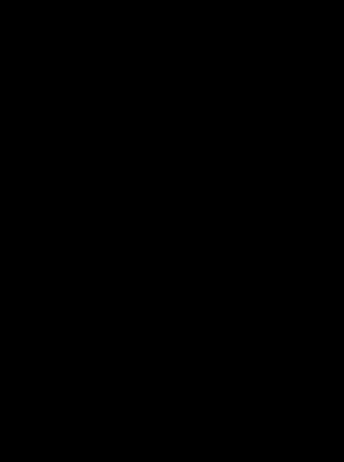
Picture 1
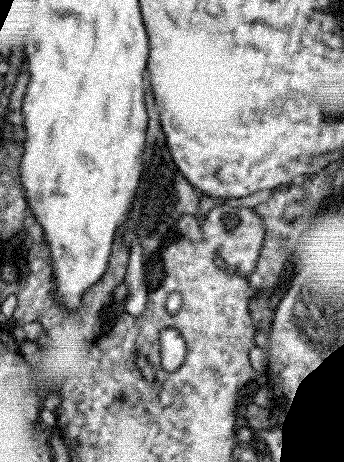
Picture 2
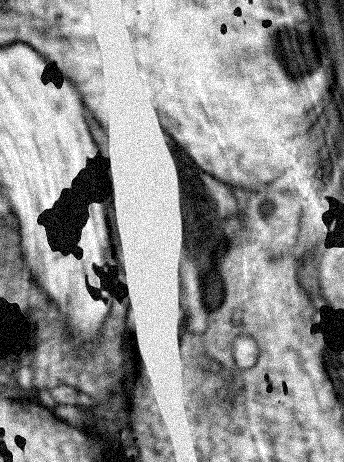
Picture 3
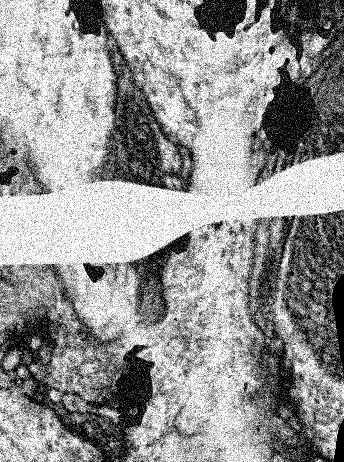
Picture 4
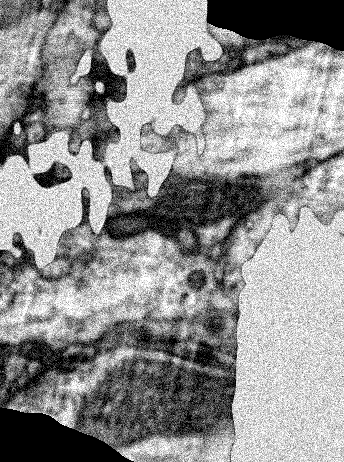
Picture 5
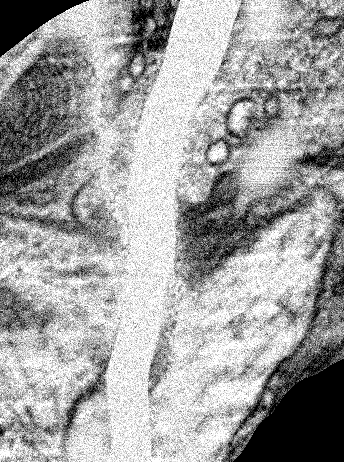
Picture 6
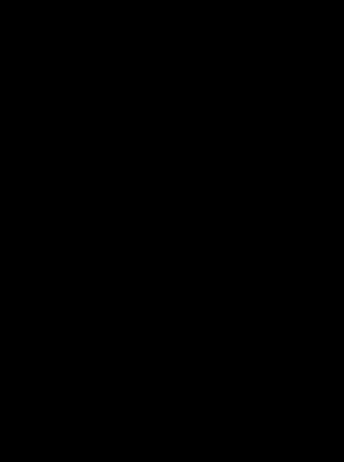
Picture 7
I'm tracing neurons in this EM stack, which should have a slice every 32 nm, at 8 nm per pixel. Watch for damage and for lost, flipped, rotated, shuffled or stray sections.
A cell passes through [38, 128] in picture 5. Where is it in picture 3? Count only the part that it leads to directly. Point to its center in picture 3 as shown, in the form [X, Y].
[63, 395]

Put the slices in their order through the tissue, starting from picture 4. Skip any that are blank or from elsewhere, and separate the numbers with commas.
4, 5, 3, 2, 6

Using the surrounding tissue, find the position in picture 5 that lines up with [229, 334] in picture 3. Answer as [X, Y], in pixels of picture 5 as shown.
[78, 249]

